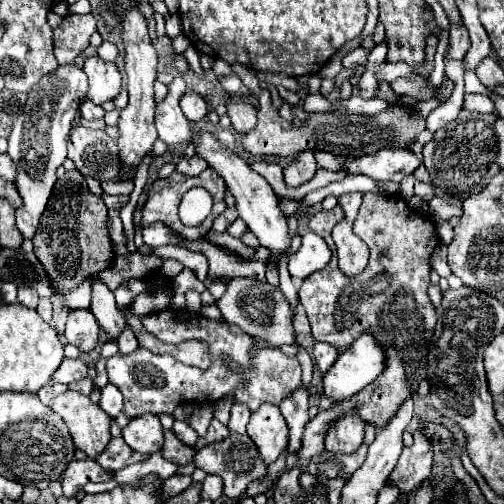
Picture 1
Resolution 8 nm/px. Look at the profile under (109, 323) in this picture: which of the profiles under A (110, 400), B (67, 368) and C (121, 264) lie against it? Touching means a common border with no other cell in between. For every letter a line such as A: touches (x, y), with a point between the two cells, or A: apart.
A: apart
B: apart
C: touches (104, 283)

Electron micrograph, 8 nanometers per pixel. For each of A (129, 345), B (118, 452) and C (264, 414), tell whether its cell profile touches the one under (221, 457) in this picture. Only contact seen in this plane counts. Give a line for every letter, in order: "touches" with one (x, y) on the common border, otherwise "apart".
A: apart
B: apart
C: touches (257, 449)

